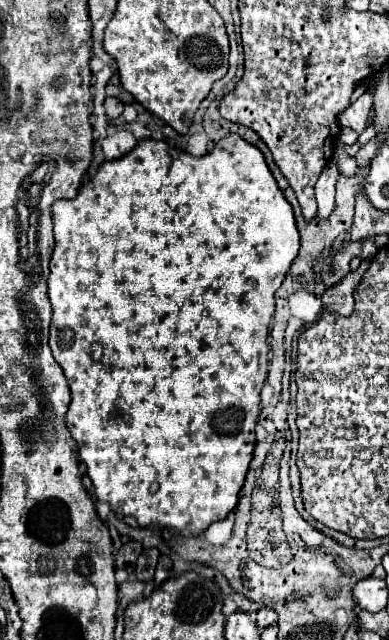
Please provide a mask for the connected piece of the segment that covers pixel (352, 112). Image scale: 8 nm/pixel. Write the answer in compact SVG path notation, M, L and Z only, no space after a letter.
M363 93L355 103L351 103L351 105L339 115L339 125L341 125L341 127L355 129L357 133L363 133L371 105L373 105L373 95L371 95L371 93Z

